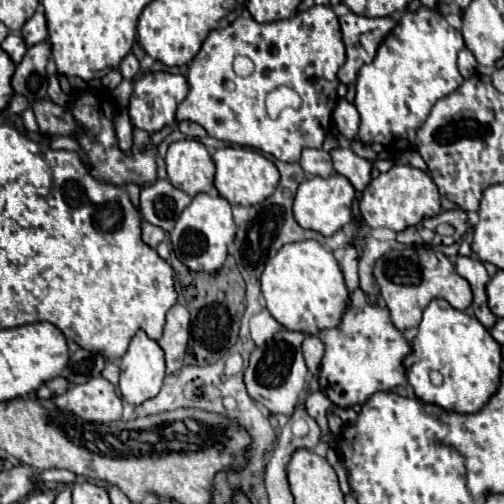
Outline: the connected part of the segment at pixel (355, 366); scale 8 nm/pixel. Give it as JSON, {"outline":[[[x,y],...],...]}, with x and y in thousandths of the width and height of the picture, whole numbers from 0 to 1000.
{"outline":[[[716,571],[696,579],[696,603],[681,623],[677,643],[657,655],[637,655],[633,671],[645,683],[633,766],[665,806],[716,806],[744,778],[768,778],[804,758],[796,714],[815,698],[815,690],[800,663],[780,647],[772,619],[756,607],[736,607]]]}

